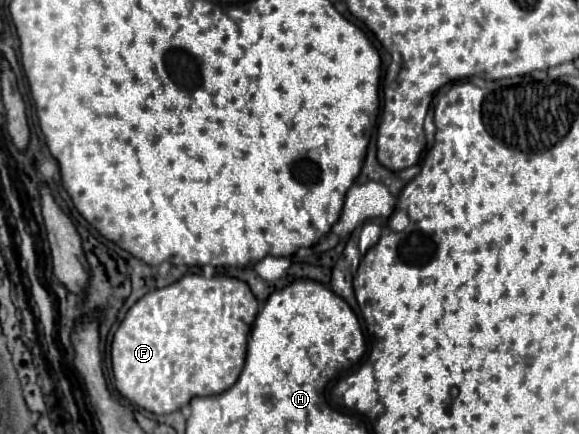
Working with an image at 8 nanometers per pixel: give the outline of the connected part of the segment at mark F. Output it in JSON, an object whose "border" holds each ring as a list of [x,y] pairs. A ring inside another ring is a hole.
{"border":[[[186,274],[166,288],[148,292],[128,310],[112,340],[112,370],[118,392],[132,404],[154,414],[172,414],[188,406],[192,398],[222,394],[236,384],[244,368],[246,342],[256,314],[258,302],[248,284],[228,276],[204,278]]]}

